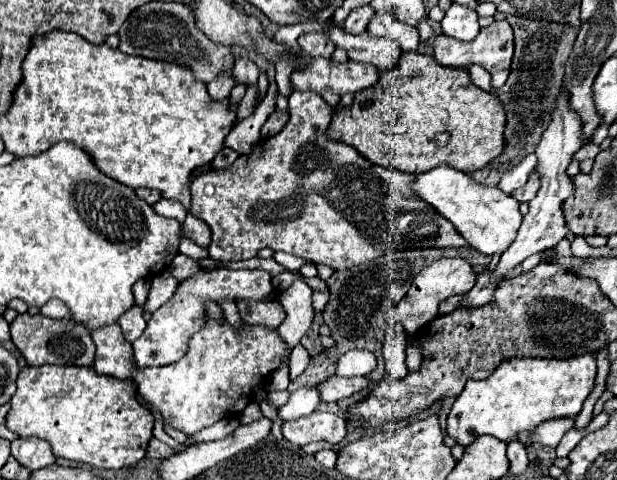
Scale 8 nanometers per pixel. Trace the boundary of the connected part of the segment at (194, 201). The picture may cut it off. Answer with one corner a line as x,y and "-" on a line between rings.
293,92
289,96
289,122
285,124
285,128
279,134
267,138
265,142
259,142
259,146
253,150
253,154
249,158
247,156
239,156
233,162
233,166
227,168
225,172
209,170
209,172
203,172
201,176
197,176
191,182
191,208
189,208
189,214
197,216
199,220
203,220
211,228
209,258
213,258
217,262
247,260
247,258
257,256
257,252
261,248
273,248
273,250
283,250
283,252
289,252
293,256
311,260
315,264
325,262
327,266
331,266
335,270
341,270
341,268
351,268
351,266
375,260
389,246
391,248
463,248
463,246
469,246
467,240
455,230
455,226
447,218
443,218
435,208
431,208
429,204
425,204
417,196
409,196
409,198
403,196
403,194
413,194
413,192
409,192
409,180
413,180
413,174
405,174
405,172
401,174
399,170
387,170
385,166
375,166
369,160
365,160
353,146
349,146
349,144
345,144
341,140
331,140
327,136
327,128
331,124
331,116
335,114
333,110
335,108
327,106
327,102
315,92

